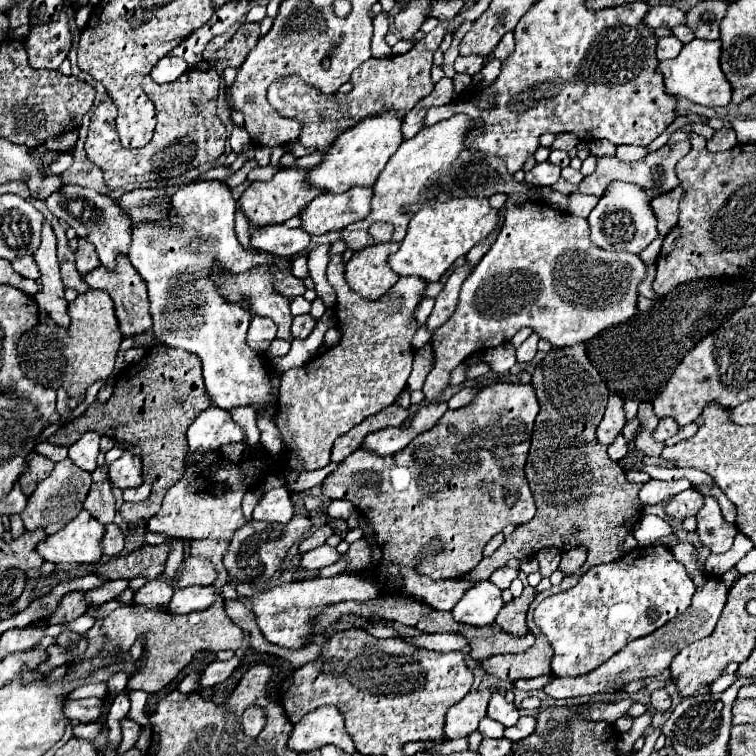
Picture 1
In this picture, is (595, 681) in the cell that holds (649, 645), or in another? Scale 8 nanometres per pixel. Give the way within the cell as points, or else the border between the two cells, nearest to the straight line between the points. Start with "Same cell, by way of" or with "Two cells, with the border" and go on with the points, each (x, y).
Same cell, by way of (623, 659)

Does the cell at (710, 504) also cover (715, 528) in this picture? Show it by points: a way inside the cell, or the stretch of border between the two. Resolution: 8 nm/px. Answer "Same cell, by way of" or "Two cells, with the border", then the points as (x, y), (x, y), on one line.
Same cell, by way of (716, 516)

